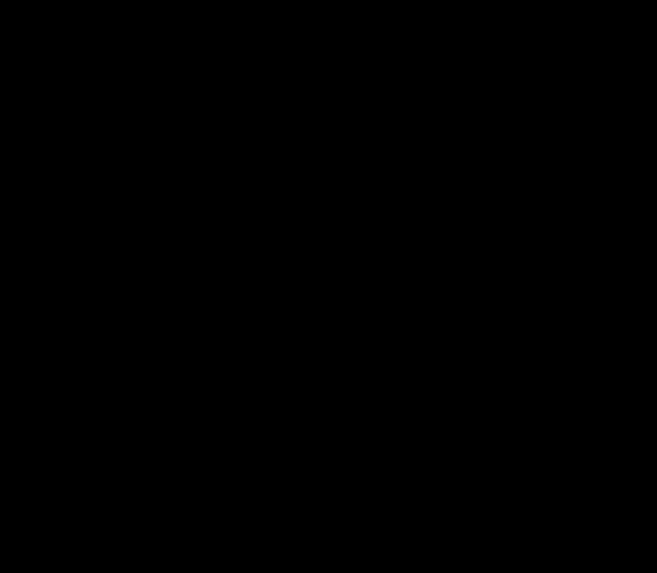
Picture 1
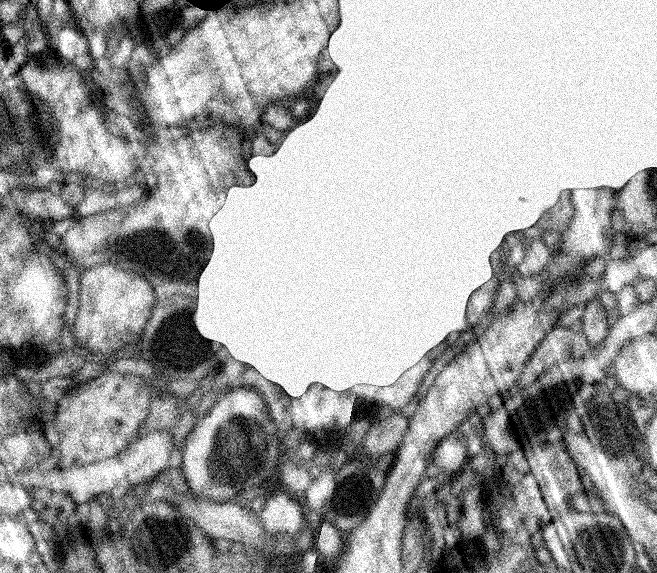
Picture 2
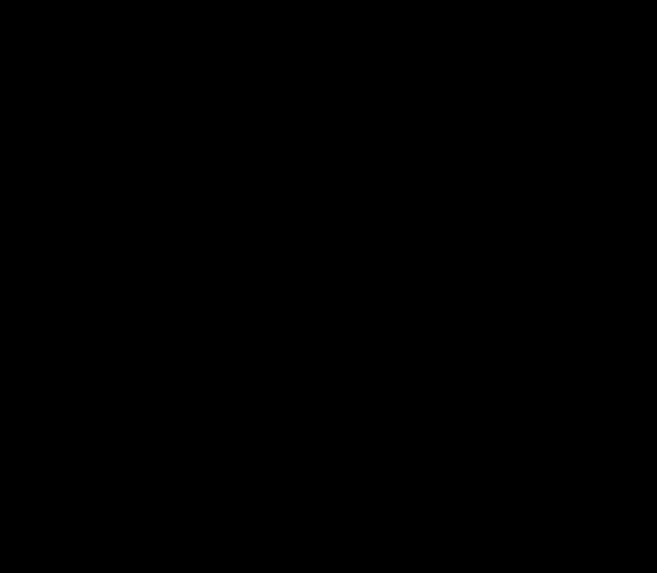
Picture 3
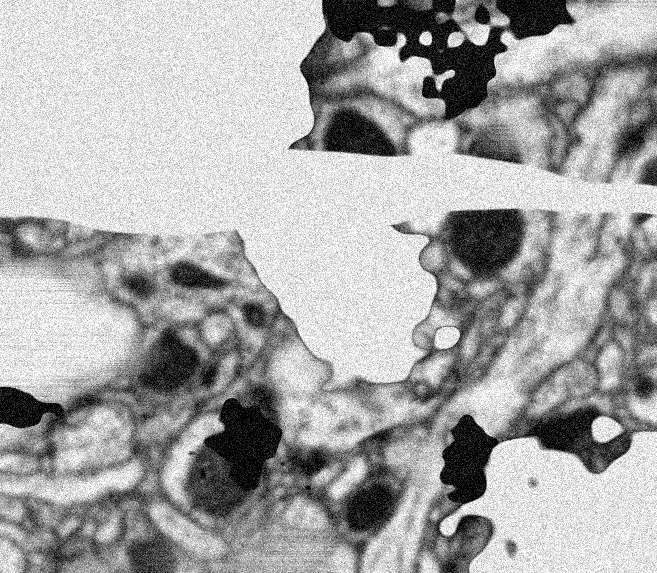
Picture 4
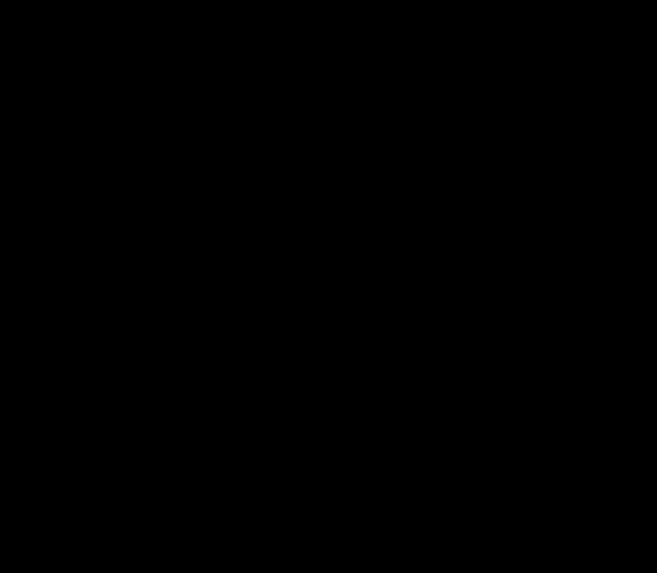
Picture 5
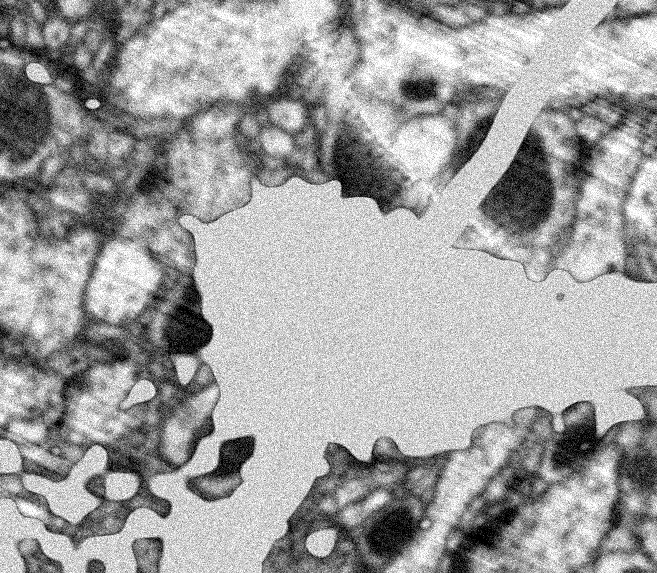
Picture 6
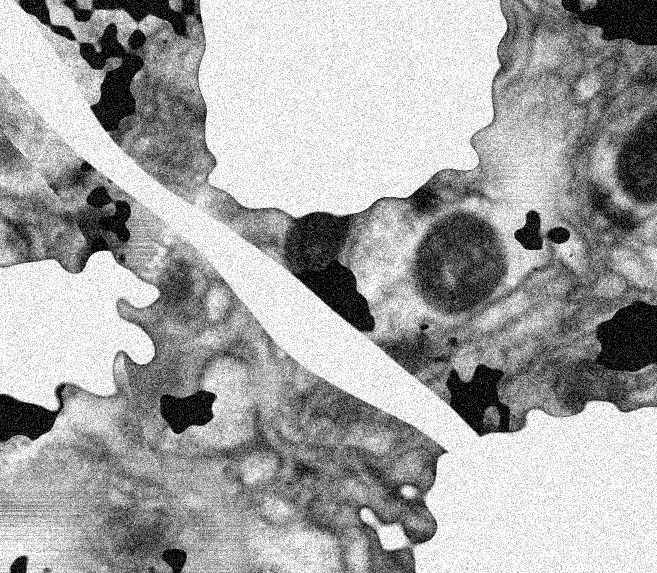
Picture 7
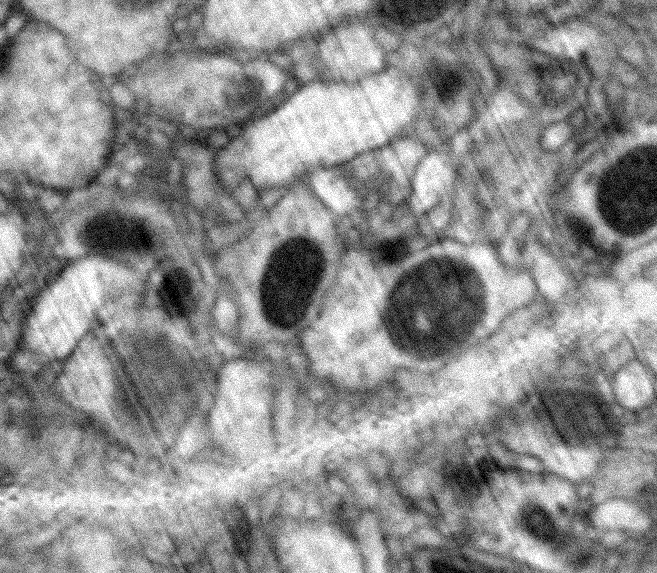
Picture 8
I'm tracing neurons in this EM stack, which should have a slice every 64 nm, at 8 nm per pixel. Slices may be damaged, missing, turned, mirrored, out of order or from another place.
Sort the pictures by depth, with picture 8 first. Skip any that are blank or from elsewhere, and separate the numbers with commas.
8, 7, 2, 4, 6

